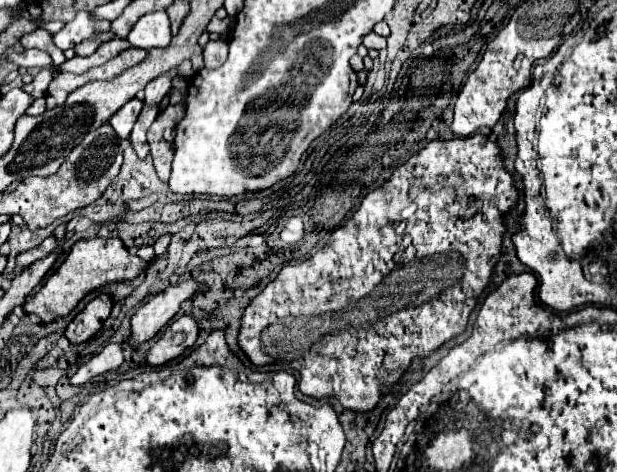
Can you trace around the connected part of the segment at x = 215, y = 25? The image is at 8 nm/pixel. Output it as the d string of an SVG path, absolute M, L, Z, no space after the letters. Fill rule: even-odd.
M213 16L206 30L209 33L217 33L219 35L229 34L235 24L235 19L233 17L227 16L225 19L218 19Z

